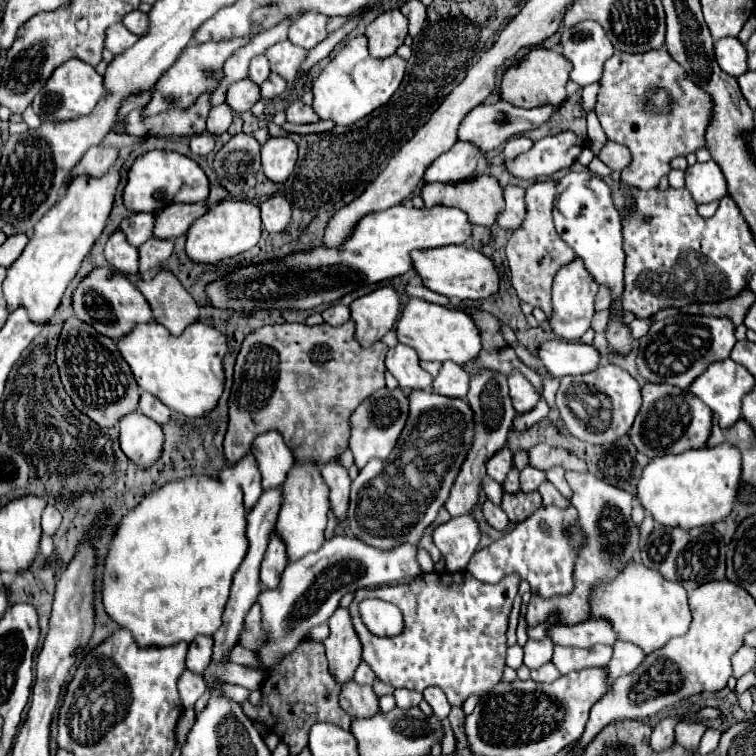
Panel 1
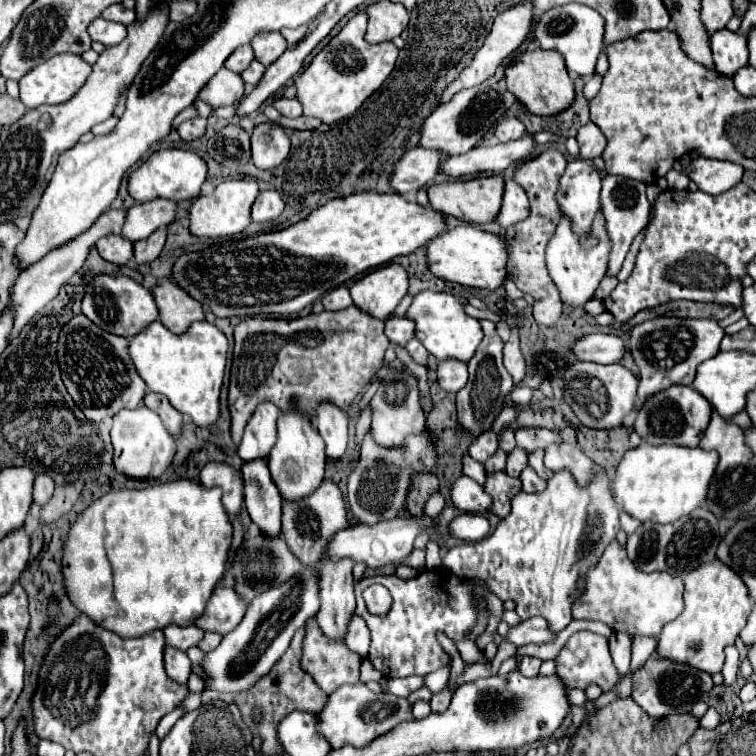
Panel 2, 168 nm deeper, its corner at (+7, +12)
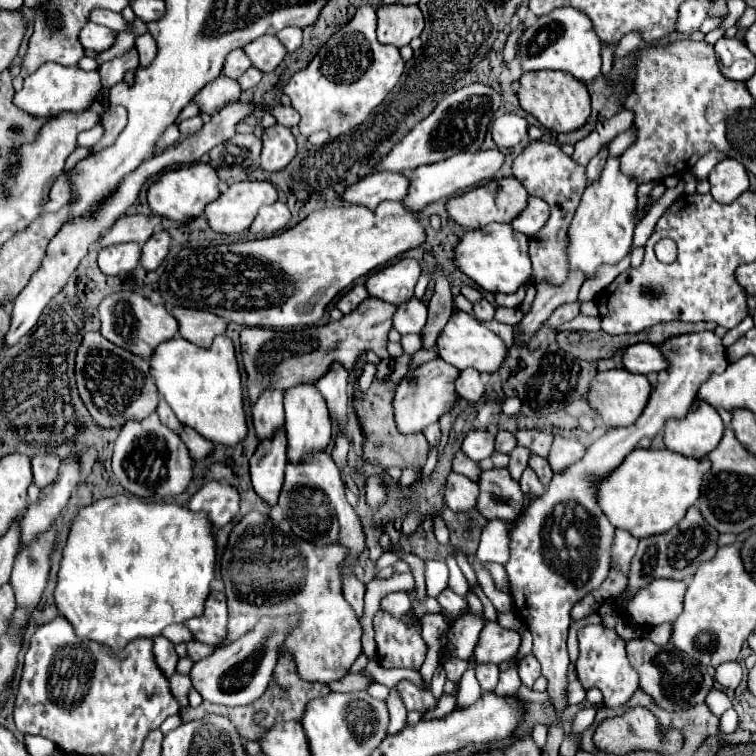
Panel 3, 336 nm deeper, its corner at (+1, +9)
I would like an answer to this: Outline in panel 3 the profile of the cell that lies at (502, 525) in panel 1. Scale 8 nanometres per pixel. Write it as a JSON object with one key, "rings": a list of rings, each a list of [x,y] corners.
{"rings":[[[451,473],[445,485],[445,505],[455,513],[467,513],[477,505],[477,483],[465,475]]]}

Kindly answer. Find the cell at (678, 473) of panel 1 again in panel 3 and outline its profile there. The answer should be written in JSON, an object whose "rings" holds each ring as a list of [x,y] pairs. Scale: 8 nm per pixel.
{"rings":[[[637,447],[601,481],[597,499],[609,521],[619,529],[631,531],[637,539],[665,533],[677,525],[685,517],[685,511],[699,499],[705,471],[709,471],[709,463],[703,459],[685,457],[669,449]]]}

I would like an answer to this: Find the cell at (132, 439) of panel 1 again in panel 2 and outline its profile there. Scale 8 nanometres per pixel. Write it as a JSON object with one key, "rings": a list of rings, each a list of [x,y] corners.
{"rings":[[[139,406],[135,410],[123,410],[117,412],[113,418],[111,428],[111,442],[113,442],[113,464],[115,470],[129,476],[129,478],[159,478],[169,464],[173,462],[173,456],[177,452],[173,436],[165,430],[161,418],[149,410],[147,406]]]}

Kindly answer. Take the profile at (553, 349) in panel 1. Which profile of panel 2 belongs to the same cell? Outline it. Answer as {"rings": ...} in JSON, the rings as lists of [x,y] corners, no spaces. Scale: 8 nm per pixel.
{"rings":[[[595,332],[579,338],[573,346],[573,352],[579,360],[589,360],[599,364],[619,364],[627,352],[627,344],[621,336]]]}

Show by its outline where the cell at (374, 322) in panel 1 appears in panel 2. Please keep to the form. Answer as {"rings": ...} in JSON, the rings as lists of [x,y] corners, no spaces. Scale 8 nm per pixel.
{"rings":[[[393,262],[357,280],[351,286],[351,296],[359,308],[383,320],[397,308],[407,290],[409,290],[407,270],[401,264]]]}

